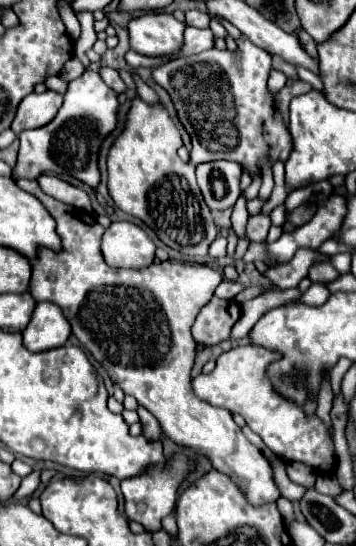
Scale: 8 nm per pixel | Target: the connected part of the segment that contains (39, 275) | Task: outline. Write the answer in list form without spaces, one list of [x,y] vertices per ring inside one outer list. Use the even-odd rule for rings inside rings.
[[[16,179],[18,187],[34,195],[42,201],[42,205],[48,209],[48,213],[56,221],[56,233],[62,239],[62,249],[52,251],[46,247],[38,249],[36,261],[32,263],[32,281],[30,281],[30,293],[32,297],[40,301],[50,301],[62,307],[66,319],[72,325],[72,333],[76,339],[92,353],[92,357],[106,369],[108,377],[118,383],[118,387],[132,395],[138,405],[146,407],[160,423],[166,437],[170,437],[174,443],[190,447],[202,455],[206,455],[216,469],[232,477],[246,493],[248,499],[254,505],[270,503],[280,497],[280,491],[272,477],[272,467],[266,461],[266,457],[242,435],[242,429],[234,423],[232,413],[222,407],[214,407],[194,395],[192,389],[192,365],[196,357],[196,343],[190,335],[192,321],[196,319],[196,313],[212,299],[214,289],[220,285],[222,275],[214,271],[208,265],[184,265],[174,261],[162,261],[152,263],[148,269],[140,271],[126,271],[126,269],[112,269],[104,263],[100,257],[100,237],[104,233],[104,227],[96,223],[94,215],[68,207],[62,201],[56,201],[54,197],[48,197],[42,193],[38,181],[34,179]]]

